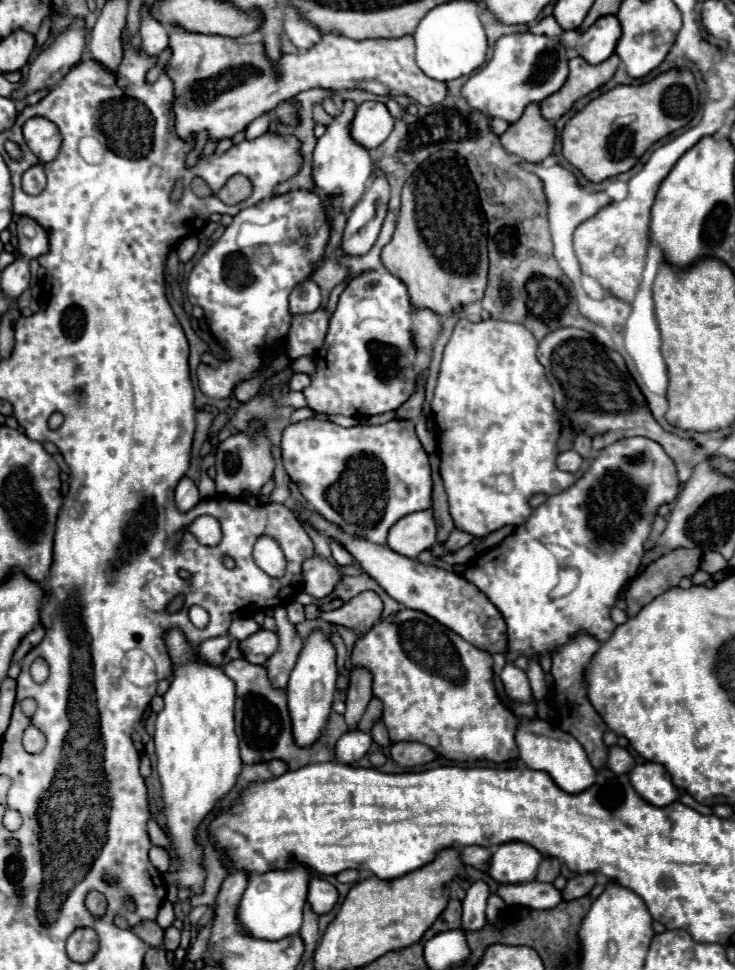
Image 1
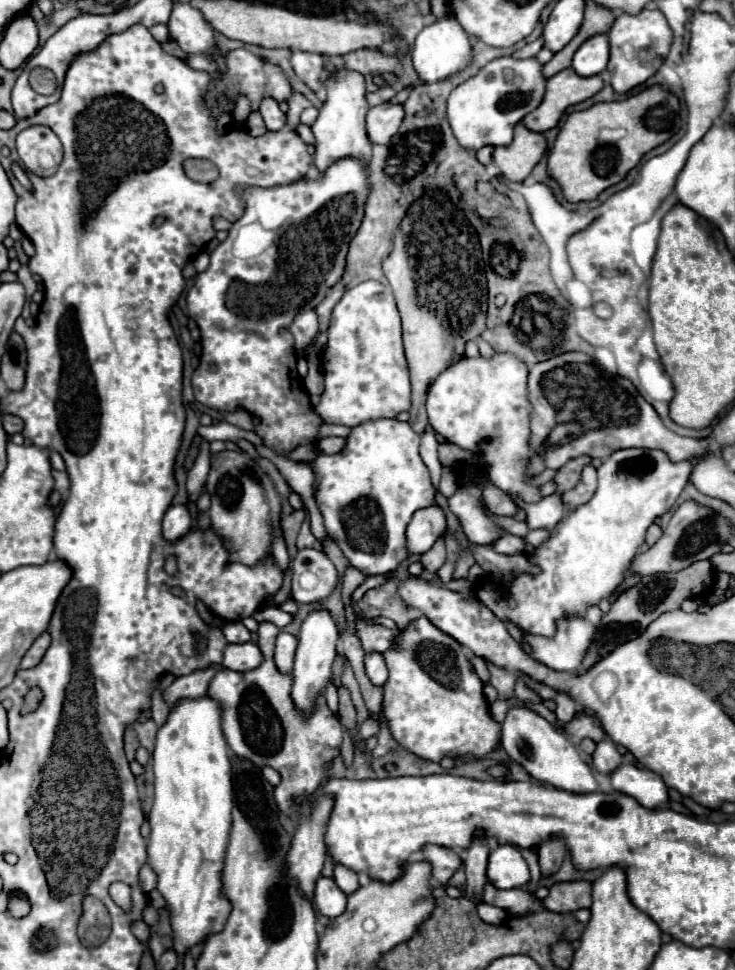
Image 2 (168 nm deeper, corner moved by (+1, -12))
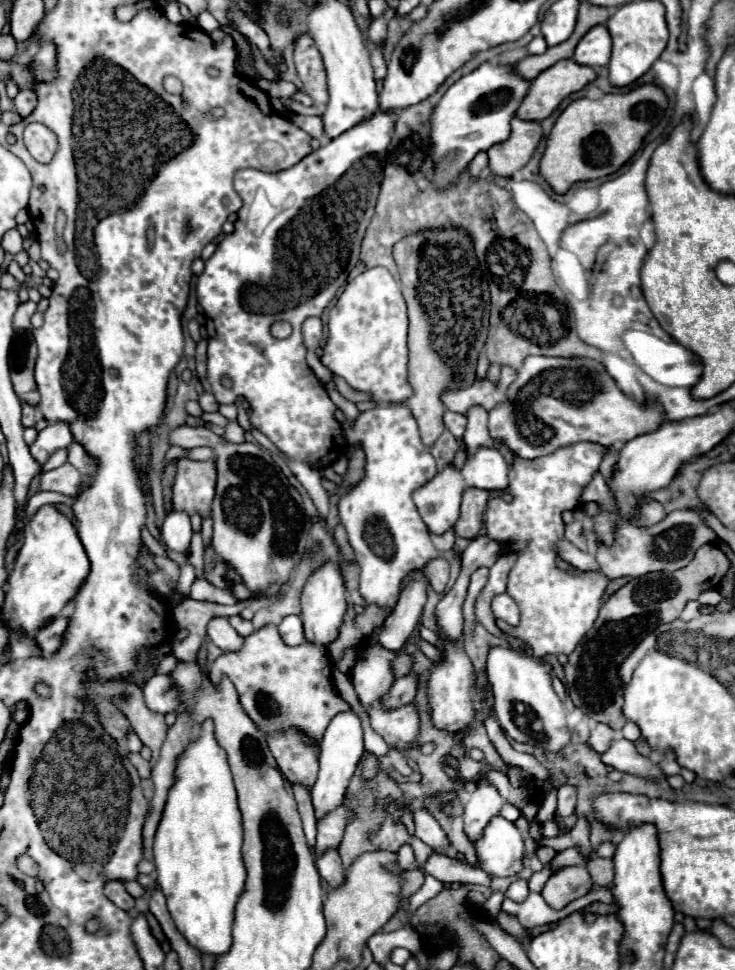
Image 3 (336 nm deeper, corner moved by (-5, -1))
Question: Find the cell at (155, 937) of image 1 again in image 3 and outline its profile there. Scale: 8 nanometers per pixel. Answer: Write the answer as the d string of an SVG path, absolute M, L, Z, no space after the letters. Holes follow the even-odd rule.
M108 881L104 891L106 891L106 897L110 901L114 901L114 905L124 911L128 911L134 905L134 899L128 895L128 891L124 889L124 885L120 881Z

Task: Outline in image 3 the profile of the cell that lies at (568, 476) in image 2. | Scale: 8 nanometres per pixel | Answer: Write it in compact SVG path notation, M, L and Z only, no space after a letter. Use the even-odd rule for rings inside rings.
M580 441L576 445L566 445L564 449L556 449L556 453L550 453L548 457L536 457L532 461L524 461L522 457L514 455L508 471L508 479L510 479L508 491L512 495L512 501L490 499L486 505L486 535L498 541L500 545L506 545L506 551L516 555L516 563L508 573L508 593L514 597L514 601L520 607L520 625L510 627L502 623L500 629L518 637L524 645L528 645L534 657L560 655L560 653L570 655L598 617L600 599L608 585L608 577L604 577L600 571L582 571L578 575L564 571L556 565L556 559L560 557L558 543L564 539L562 511L580 507L580 495L596 475L602 457L608 451L610 447L596 445L590 441Z

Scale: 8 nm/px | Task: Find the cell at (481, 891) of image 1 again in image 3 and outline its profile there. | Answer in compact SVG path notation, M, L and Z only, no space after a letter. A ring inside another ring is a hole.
M486 777L478 781L476 791L466 795L466 813L464 813L464 831L470 841L478 841L482 837L482 829L488 821L498 815L502 809L502 797L498 789L488 783Z

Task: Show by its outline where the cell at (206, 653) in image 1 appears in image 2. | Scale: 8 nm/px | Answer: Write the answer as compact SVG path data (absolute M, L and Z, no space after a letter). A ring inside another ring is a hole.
M208 666L208 668L202 668L202 670L194 670L188 676L176 678L166 688L166 692L162 696L164 696L164 700L170 706L174 706L180 698L200 698L200 696L206 694L206 690L208 690L210 680L214 678L214 674L216 674L214 666Z

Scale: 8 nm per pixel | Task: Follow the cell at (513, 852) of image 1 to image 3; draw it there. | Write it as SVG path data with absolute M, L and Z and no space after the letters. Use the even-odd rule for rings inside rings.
M496 815L484 827L482 839L476 841L478 865L496 877L510 877L522 869L524 841L514 823Z

